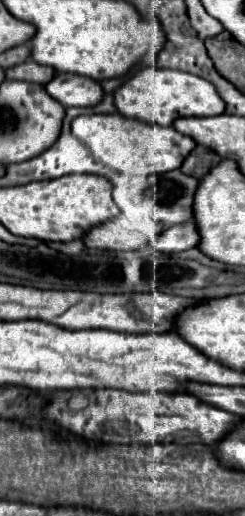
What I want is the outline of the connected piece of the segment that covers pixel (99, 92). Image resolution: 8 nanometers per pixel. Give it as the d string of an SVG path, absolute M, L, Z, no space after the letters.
M56 74L46 90L52 98L56 98L62 106L94 106L102 100L104 90L100 82L78 76L78 74Z

